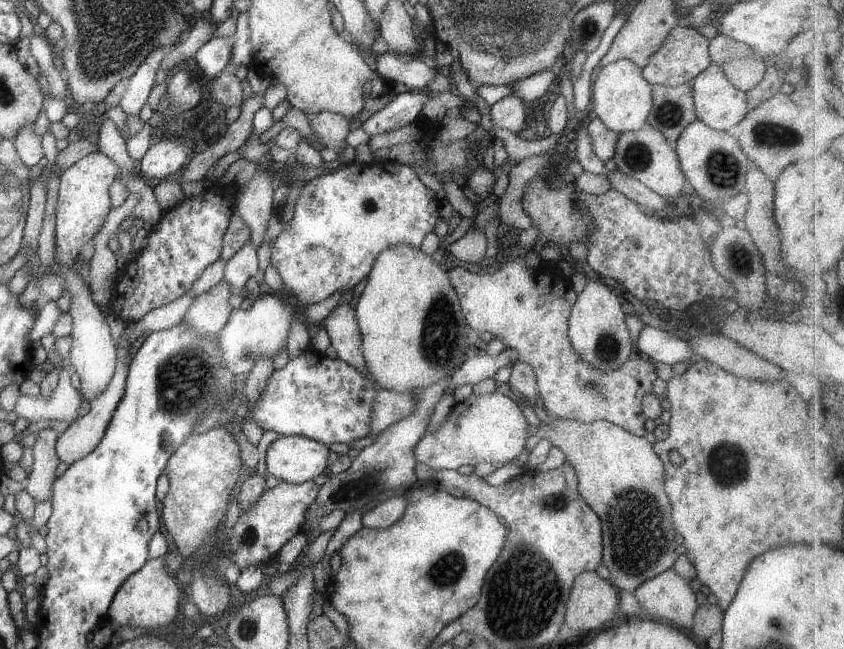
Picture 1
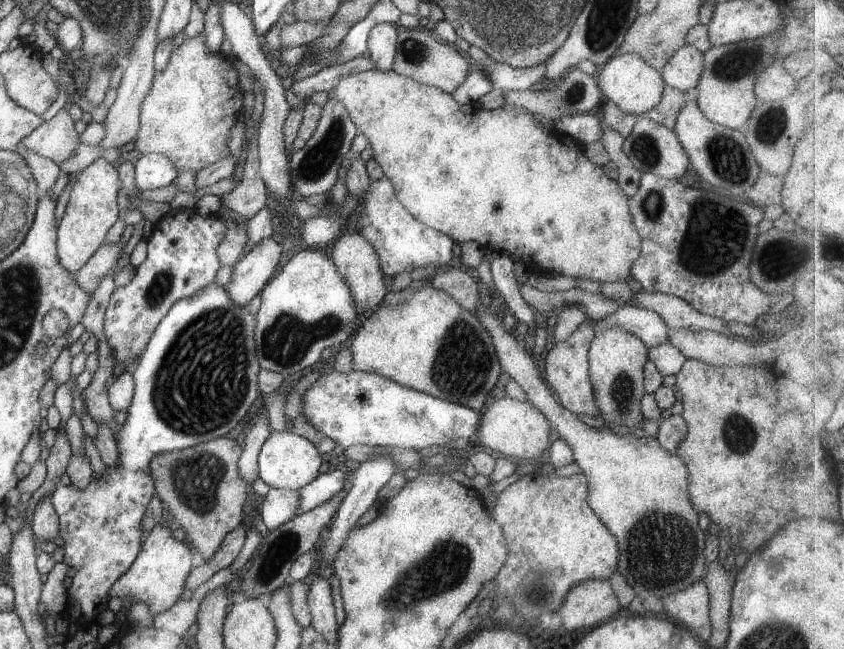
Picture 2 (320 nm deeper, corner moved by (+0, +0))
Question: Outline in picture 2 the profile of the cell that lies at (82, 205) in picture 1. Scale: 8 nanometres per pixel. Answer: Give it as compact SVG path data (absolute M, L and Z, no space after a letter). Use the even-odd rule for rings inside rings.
M97 156L87 168L77 173L55 239L59 264L67 272L74 274L85 264L101 246L105 233L118 219L120 210L117 208L117 190L120 184L116 164L108 163L101 156Z

